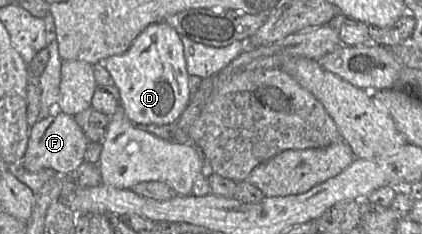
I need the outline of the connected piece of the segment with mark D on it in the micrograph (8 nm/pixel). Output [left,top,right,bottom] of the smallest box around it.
[103,21,191,123]

